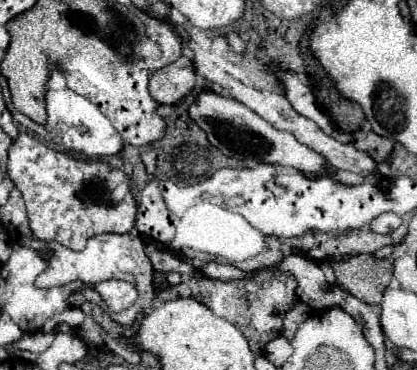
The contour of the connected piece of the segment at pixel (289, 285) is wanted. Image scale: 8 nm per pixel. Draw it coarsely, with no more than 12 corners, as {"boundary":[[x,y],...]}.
{"boundary":[[265,267],[167,289],[235,323],[253,353],[281,335],[297,279]]}

